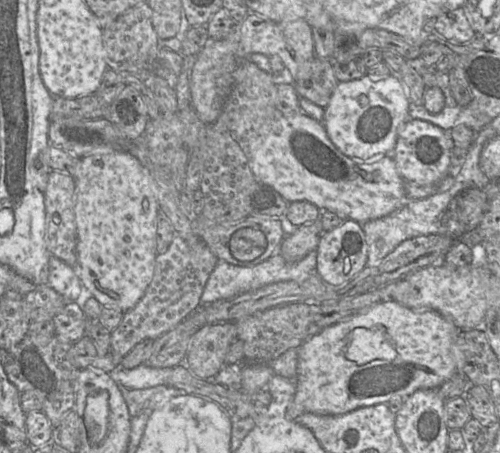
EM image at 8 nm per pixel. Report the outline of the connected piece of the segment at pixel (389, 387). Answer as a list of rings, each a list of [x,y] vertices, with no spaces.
[[[384,301],[360,311],[350,318],[336,323],[313,336],[298,349],[298,367],[295,377],[296,392],[286,410],[286,417],[296,420],[303,413],[320,415],[341,415],[355,409],[379,403],[387,403],[394,397],[407,398],[419,389],[438,389],[455,372],[457,367],[453,357],[453,344],[461,329],[451,320],[434,310],[413,310],[396,301]]]

